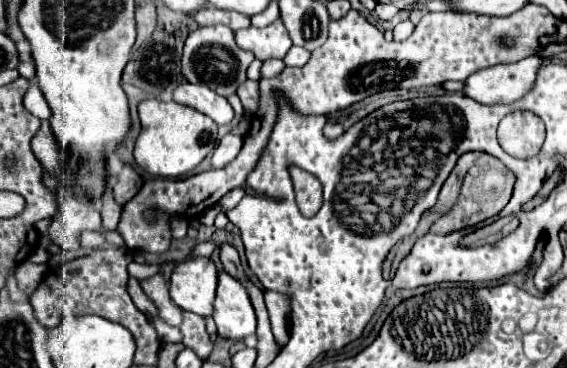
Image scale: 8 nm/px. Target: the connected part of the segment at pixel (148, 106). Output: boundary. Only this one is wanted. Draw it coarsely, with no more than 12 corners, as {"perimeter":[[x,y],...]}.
{"perimeter":[[175,101],[139,103],[137,165],[183,177],[217,125]]}

